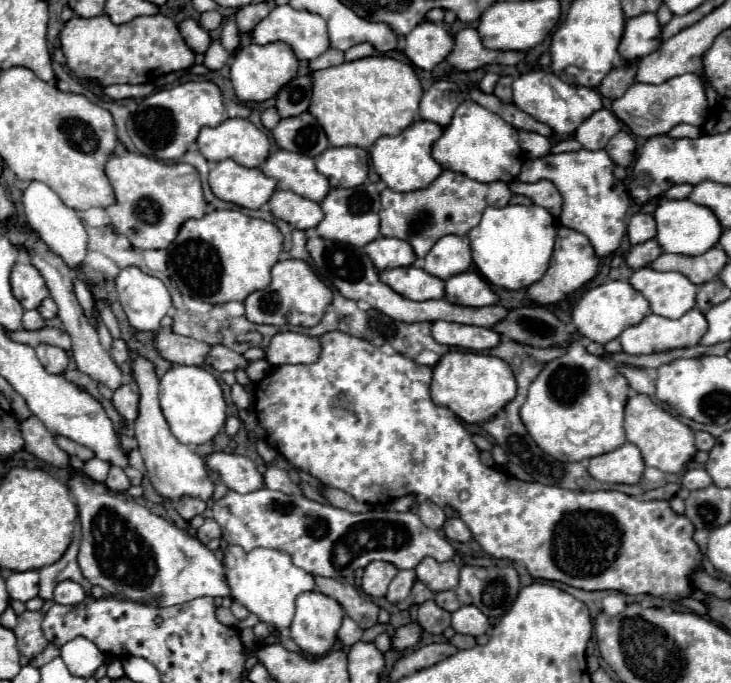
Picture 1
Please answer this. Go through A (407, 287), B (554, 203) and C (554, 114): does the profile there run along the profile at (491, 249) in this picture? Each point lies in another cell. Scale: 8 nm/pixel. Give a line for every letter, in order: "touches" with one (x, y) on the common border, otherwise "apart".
A: apart
B: touches (546, 209)
C: apart

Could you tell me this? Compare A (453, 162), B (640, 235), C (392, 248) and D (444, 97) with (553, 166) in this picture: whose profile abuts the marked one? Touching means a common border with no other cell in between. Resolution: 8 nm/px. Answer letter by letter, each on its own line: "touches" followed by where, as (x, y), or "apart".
A: touches (520, 169)
B: touches (626, 227)
C: apart
D: apart

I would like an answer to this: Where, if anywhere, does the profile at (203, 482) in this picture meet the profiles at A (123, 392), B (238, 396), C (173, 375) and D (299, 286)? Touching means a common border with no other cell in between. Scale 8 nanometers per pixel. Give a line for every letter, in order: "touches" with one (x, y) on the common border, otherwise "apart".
A: touches (137, 408)
B: apart
C: touches (166, 420)
D: apart

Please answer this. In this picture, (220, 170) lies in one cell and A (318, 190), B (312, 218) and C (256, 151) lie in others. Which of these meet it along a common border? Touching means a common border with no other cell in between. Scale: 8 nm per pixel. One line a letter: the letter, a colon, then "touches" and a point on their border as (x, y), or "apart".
A: touches (269, 176)
B: touches (271, 196)
C: touches (235, 162)

